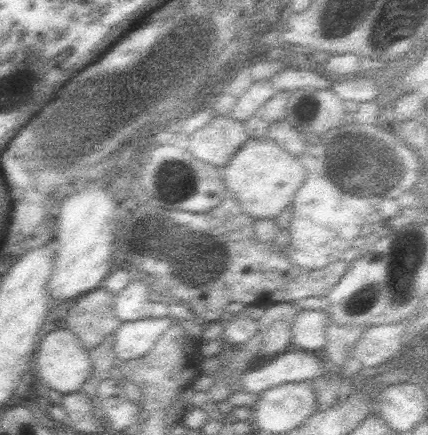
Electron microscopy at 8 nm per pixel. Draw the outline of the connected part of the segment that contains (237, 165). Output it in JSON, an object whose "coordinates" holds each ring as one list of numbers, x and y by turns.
{"coordinates":[[267,137,247,141,243,149,225,167,227,187,235,191,243,211,253,215,255,219,277,217,295,199,299,187,305,183,305,177,307,177,307,171,303,163,295,155,281,151]]}

